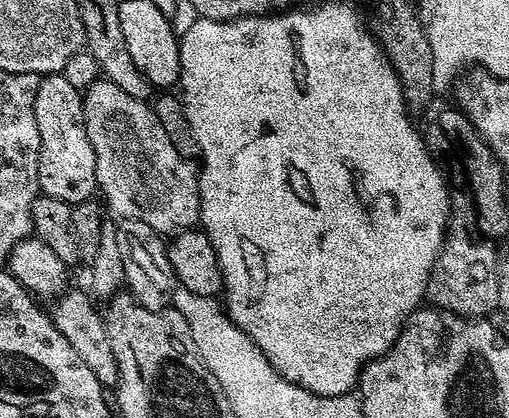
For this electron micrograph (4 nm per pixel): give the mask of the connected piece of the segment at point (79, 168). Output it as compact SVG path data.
M49 74L43 77L38 86L38 94L34 98L34 118L38 118L38 138L40 139L38 178L41 193L71 205L93 199L98 192L96 159L94 158L94 146L90 146L90 138L86 134L84 125L84 97L81 89L70 86L70 82L66 82L63 74Z

